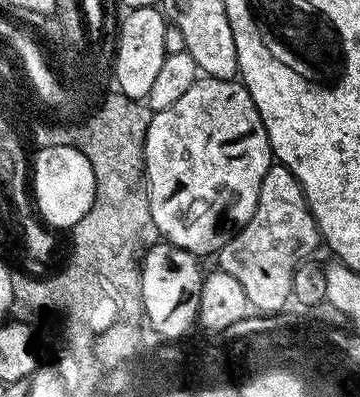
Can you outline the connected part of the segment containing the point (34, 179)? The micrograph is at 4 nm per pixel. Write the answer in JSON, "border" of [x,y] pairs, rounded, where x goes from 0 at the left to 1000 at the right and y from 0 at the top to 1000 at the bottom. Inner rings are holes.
{"border":[[[125,363],[100,375],[86,403],[86,484],[89,474],[103,524],[122,549],[117,557],[153,579],[206,574],[225,549],[242,544],[267,499],[267,448],[258,441],[258,423],[236,388],[197,363]]]}

